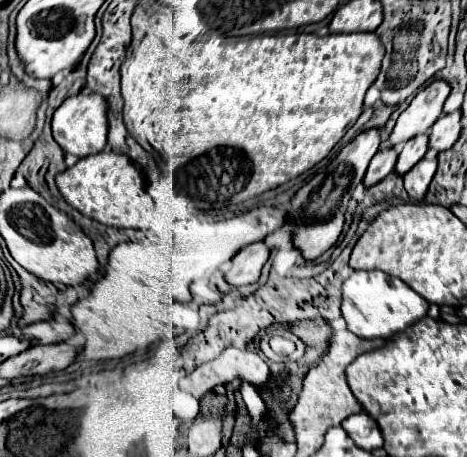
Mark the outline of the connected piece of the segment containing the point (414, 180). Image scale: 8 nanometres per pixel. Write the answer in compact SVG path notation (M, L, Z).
M429 149L420 163L416 163L416 167L412 167L406 175L404 175L404 189L408 191L412 201L424 201L428 185L434 177L437 168L436 151Z

